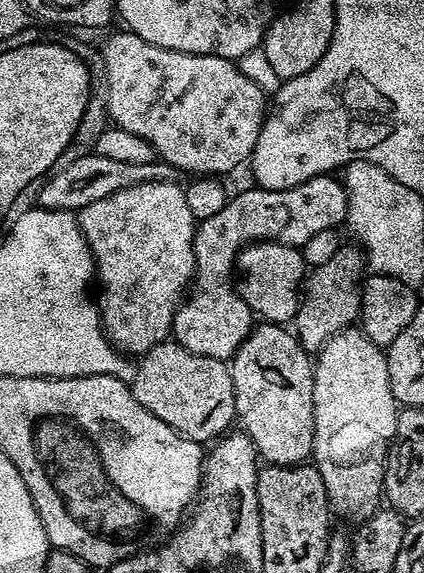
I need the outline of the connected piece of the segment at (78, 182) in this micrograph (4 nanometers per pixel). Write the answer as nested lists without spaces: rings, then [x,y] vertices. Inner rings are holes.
[[[92,152],[79,160],[74,160],[64,171],[52,173],[38,187],[38,205],[45,210],[78,212],[89,204],[97,204],[97,200],[105,200],[105,196],[113,196],[113,192],[121,192],[121,188],[133,188],[133,184],[146,182],[174,182],[176,178],[175,167],[162,160],[149,164],[124,164]]]

